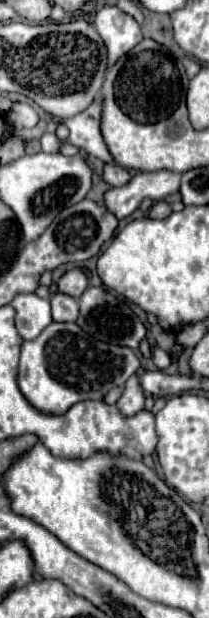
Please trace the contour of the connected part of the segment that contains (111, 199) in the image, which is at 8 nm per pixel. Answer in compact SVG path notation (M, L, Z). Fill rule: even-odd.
M170 170L156 172L138 172L130 180L130 184L112 188L106 192L106 208L114 212L120 220L130 216L144 198L152 198L154 202L164 200L180 190L182 174Z

